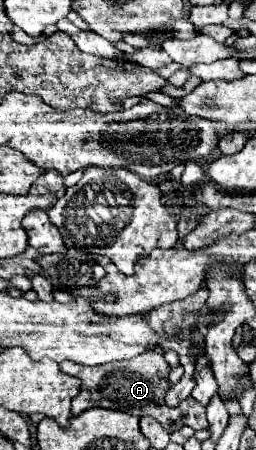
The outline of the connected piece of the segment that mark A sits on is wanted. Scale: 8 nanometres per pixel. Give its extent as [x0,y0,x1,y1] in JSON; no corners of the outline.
[65,351,209,433]

